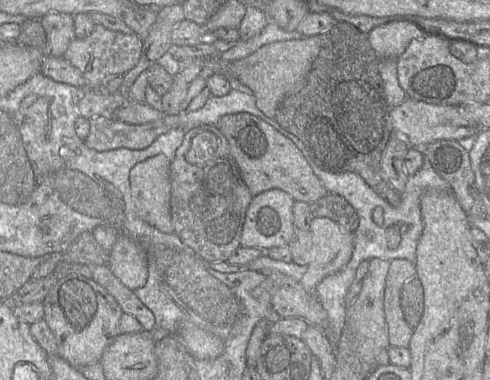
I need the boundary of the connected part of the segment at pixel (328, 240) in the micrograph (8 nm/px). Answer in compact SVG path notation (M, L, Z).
M329 218L311 222L313 245L307 272L300 280L303 287L316 295L316 287L327 276L345 268L354 249L354 235Z

